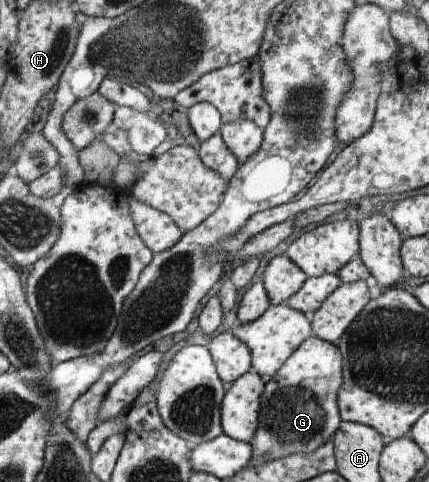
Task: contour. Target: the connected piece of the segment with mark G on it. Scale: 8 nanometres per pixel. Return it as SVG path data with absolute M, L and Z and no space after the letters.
M314 335L298 347L274 378L267 379L258 430L250 443L255 461L277 460L298 453L312 455L334 439L343 423L339 408L343 362L336 343Z

